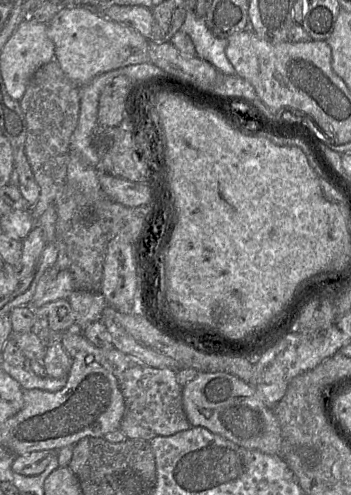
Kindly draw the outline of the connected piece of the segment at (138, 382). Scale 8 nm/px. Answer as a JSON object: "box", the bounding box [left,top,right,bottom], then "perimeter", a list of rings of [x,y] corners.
{"box":[61,329,191,441],"perimeter":[[[68,329],[62,334],[61,344],[71,358],[91,355],[117,379],[124,398],[124,414],[119,430],[128,439],[150,441],[156,436],[171,436],[191,427],[182,405],[182,387],[176,381],[176,372],[170,368],[154,368],[142,360],[116,348],[101,349],[91,344],[82,332]]]}

